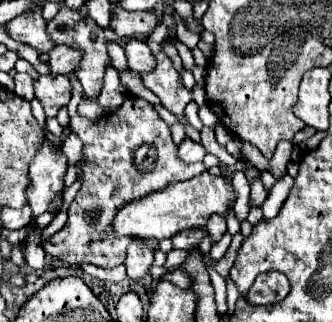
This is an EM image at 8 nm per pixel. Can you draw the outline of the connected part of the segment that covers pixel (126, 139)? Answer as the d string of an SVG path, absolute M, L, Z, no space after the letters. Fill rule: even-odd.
M68 75L72 83L72 97L67 105L71 131L84 141L84 175L82 187L68 209L68 223L54 233L48 241L44 241L44 251L50 257L56 257L66 263L94 263L100 267L116 267L124 263L126 247L132 237L120 239L96 239L96 235L104 235L108 231L108 223L112 223L112 215L116 211L140 197L148 191L160 189L174 181L184 181L196 177L206 171L204 163L185 164L176 155L176 145L172 143L170 129L158 115L158 111L140 97L128 97L118 111L106 113L102 121L90 121L79 115L77 107L81 101L82 86L76 81L76 75ZM142 147L142 157L136 151ZM88 239L96 239L96 243L88 245Z

